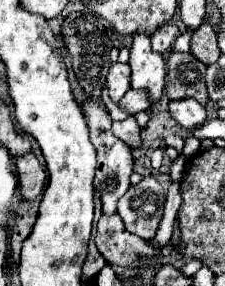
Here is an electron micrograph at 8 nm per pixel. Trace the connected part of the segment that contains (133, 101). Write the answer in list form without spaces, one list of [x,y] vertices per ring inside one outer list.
[[[129,89],[129,93],[119,101],[121,109],[129,111],[131,115],[135,115],[137,111],[145,111],[147,107],[151,107],[151,101],[147,99],[147,93],[145,91],[135,91],[135,89]]]

